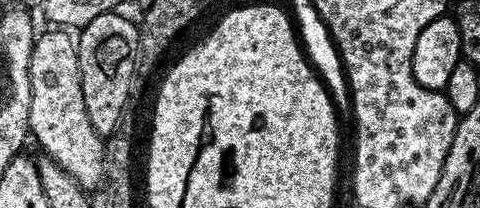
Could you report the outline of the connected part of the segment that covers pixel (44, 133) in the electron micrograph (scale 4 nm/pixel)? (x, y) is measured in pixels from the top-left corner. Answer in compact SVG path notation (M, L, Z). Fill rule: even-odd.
M50 28L35 39L29 76L32 82L32 103L29 111L30 133L36 138L49 159L57 162L83 189L94 191L101 184L105 172L105 141L96 134L95 127L84 110L83 87L80 86L79 58L75 39L63 29Z

